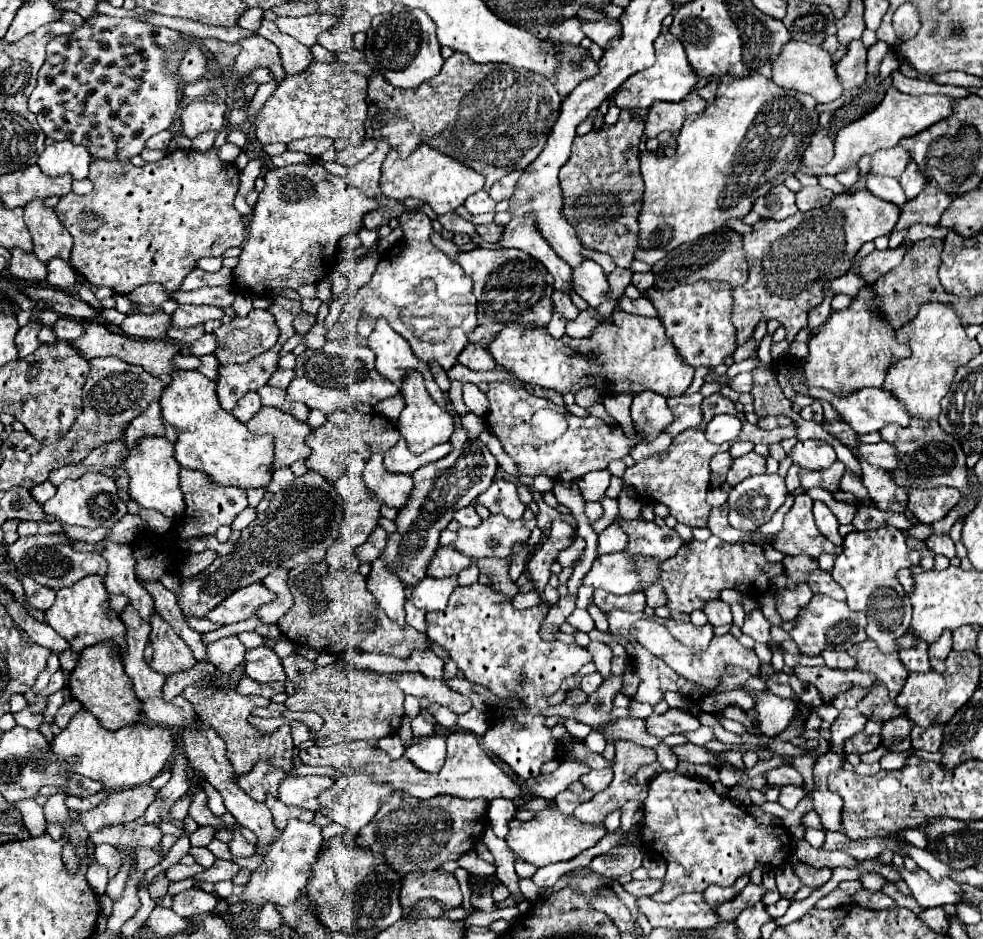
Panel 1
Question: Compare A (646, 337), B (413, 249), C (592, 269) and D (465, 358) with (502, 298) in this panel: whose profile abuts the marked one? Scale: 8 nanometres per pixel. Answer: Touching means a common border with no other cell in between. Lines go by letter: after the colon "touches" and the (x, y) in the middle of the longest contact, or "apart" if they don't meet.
A: touches (514, 324)
B: touches (473, 295)
C: apart
D: touches (478, 345)

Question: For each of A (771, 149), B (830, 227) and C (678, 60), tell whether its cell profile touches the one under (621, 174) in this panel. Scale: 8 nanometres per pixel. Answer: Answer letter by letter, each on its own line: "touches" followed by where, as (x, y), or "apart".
A: touches (640, 201)
B: apart
C: touches (634, 108)

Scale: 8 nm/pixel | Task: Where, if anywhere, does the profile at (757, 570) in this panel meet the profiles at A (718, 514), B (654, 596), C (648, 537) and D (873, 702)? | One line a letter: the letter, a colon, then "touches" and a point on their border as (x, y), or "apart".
A: touches (724, 540)
B: touches (663, 591)
C: touches (674, 555)
D: apart

